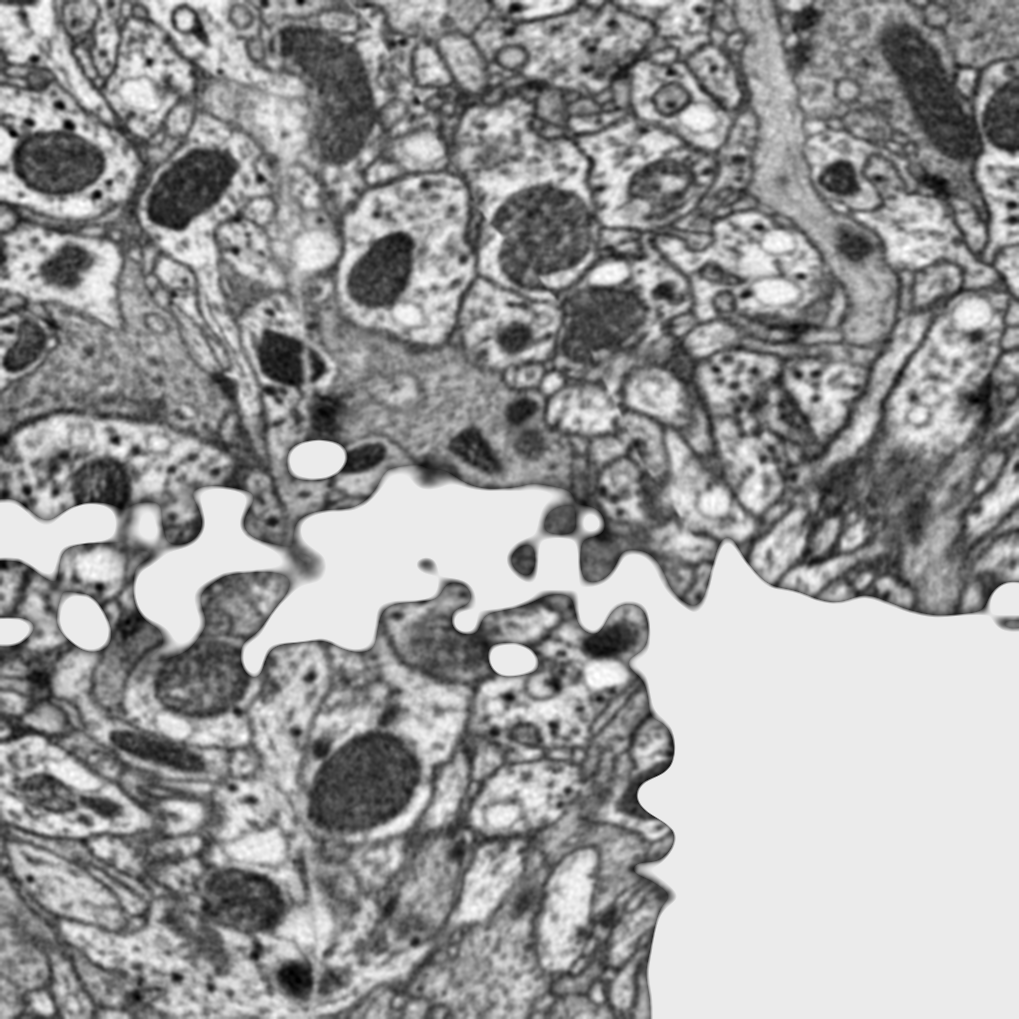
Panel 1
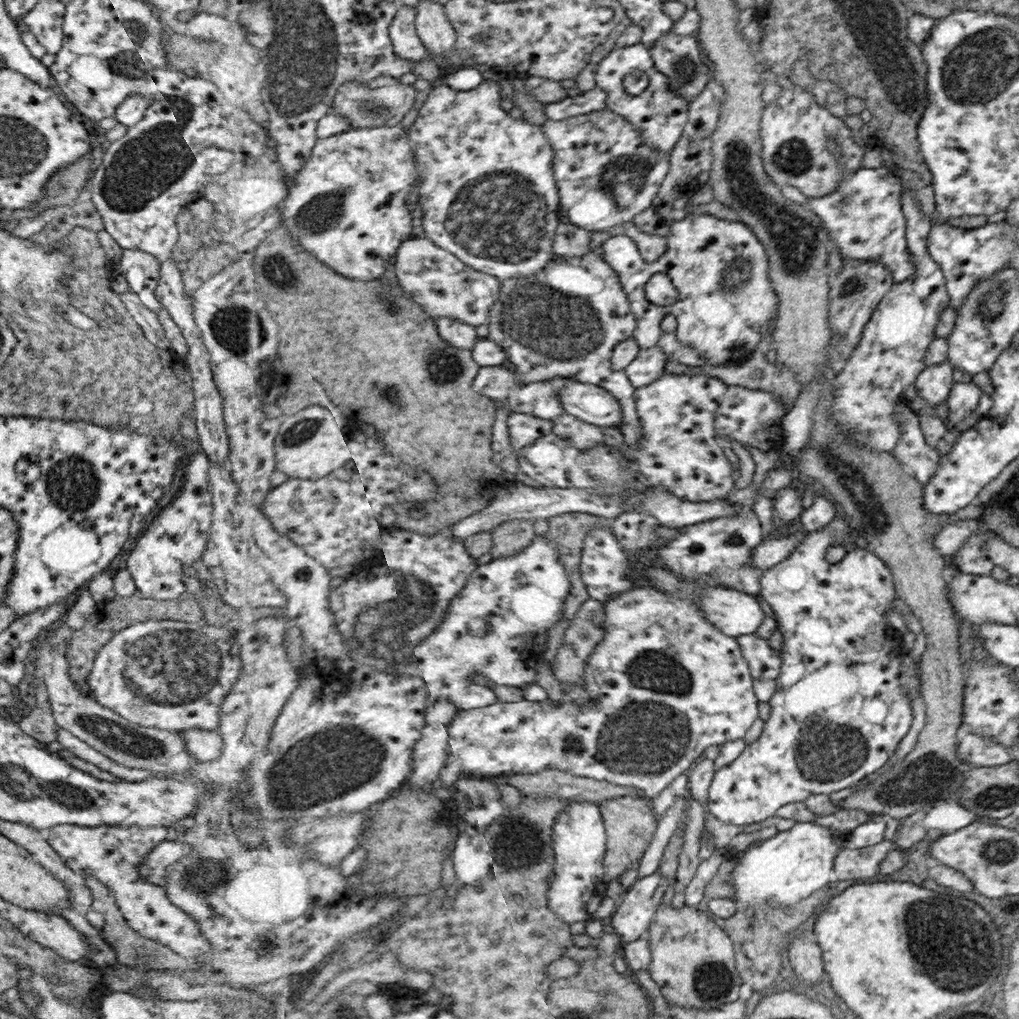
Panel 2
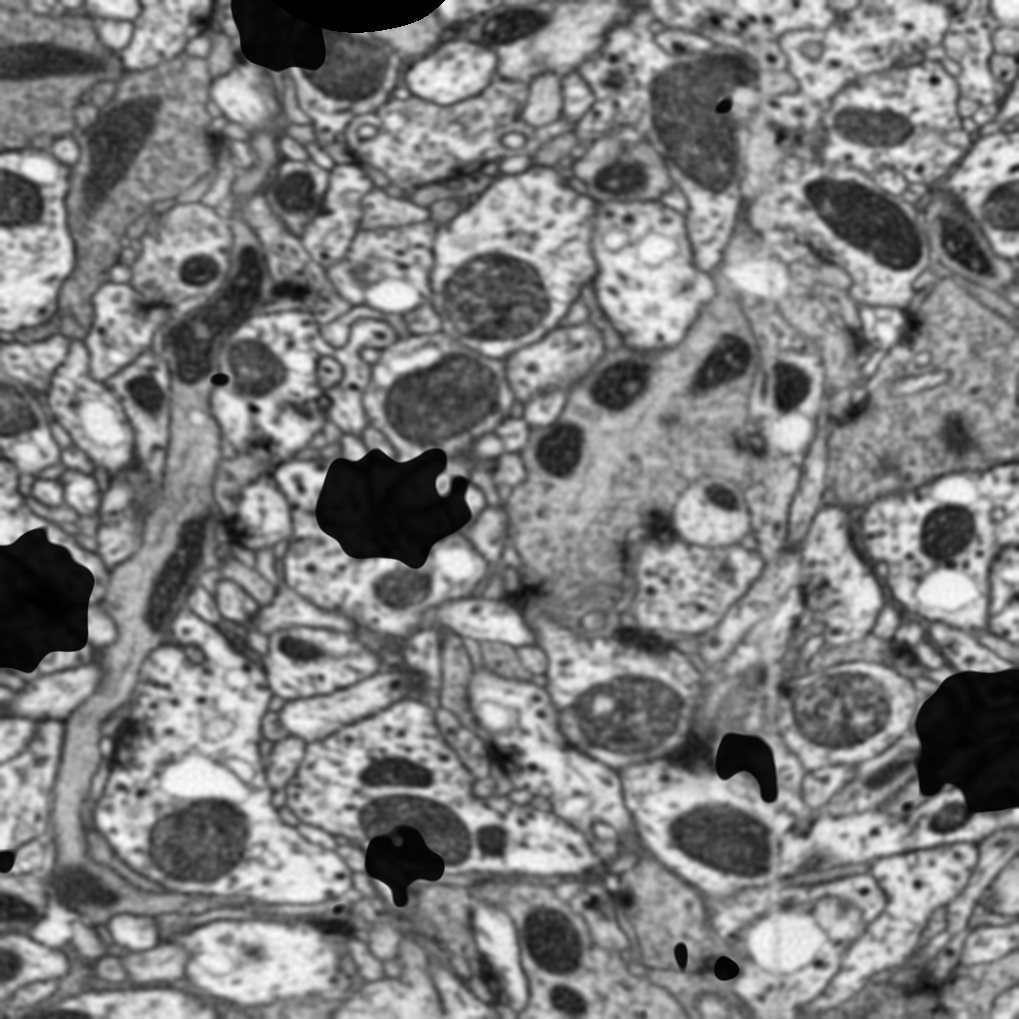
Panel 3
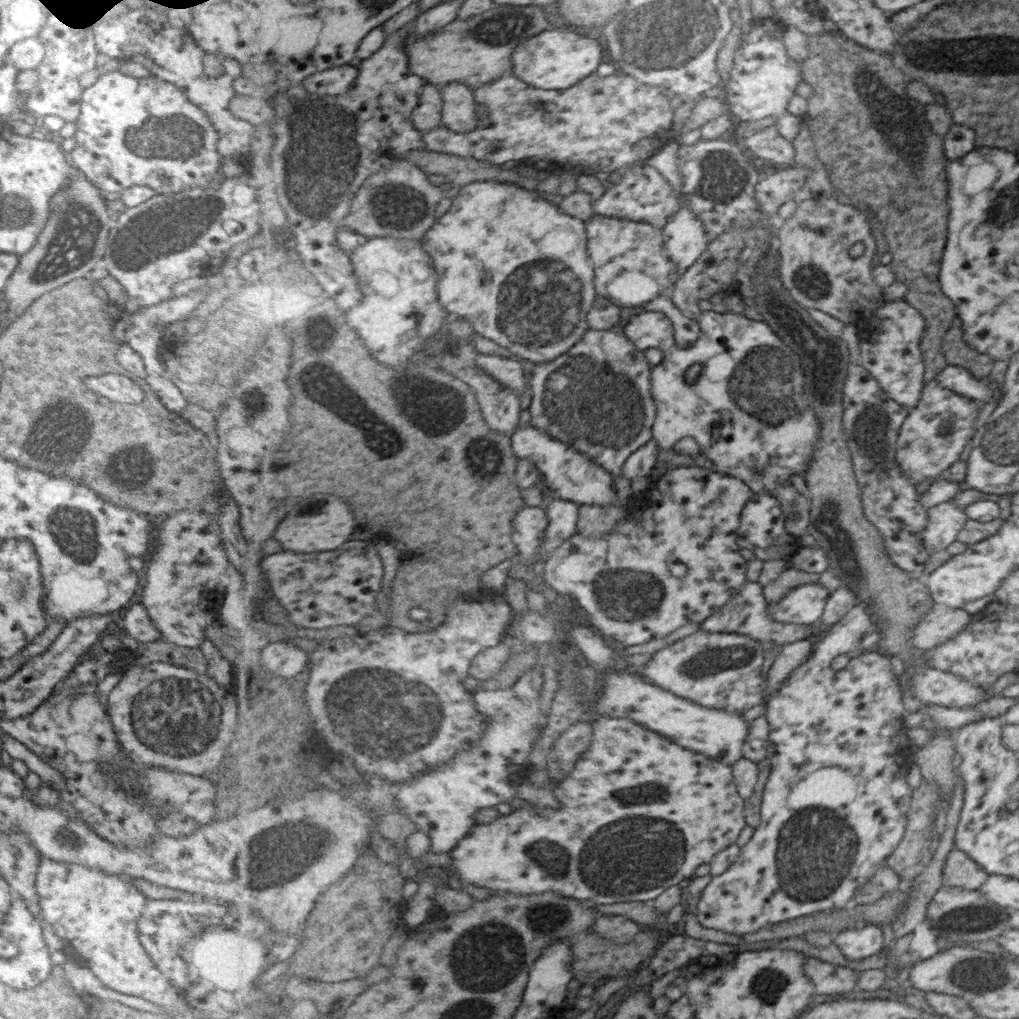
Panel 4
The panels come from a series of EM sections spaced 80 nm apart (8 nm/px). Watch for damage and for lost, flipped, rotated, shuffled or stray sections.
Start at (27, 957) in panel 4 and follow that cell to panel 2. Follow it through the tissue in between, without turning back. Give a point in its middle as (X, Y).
(53, 932)

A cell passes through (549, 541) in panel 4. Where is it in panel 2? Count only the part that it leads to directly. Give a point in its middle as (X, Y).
(542, 400)

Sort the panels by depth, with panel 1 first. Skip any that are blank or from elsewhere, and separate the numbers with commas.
1, 2, 3, 4

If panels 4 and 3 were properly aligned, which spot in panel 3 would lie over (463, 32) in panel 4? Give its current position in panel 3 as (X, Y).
(541, 19)

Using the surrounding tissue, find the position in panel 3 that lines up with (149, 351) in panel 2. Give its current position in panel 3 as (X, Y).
(878, 407)

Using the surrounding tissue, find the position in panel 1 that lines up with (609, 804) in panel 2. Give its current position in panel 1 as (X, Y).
(610, 847)

